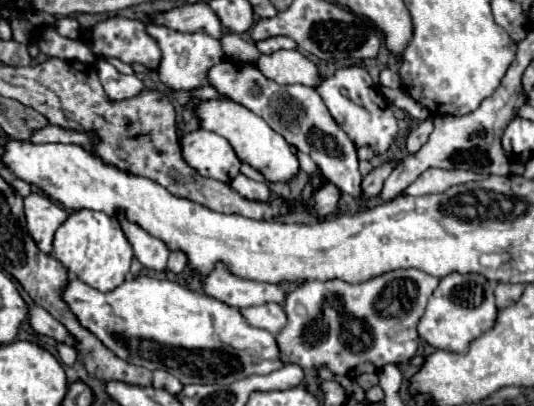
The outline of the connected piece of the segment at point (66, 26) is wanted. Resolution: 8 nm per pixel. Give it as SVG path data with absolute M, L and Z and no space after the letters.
M57 18L57 22L51 26L55 28L61 36L67 36L67 38L79 38L79 24L75 18Z

